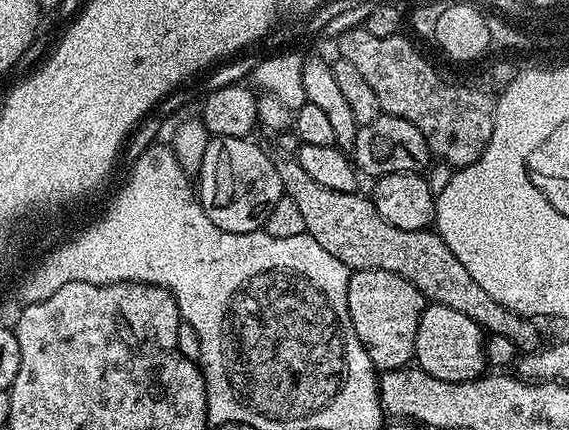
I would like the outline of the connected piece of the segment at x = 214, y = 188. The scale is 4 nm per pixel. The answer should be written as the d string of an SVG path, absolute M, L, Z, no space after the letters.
M213 137L203 155L199 172L199 200L211 223L228 233L258 232L283 195L279 171L275 171L273 166L274 158L268 157L259 146L252 145L251 142L252 140L243 137Z

